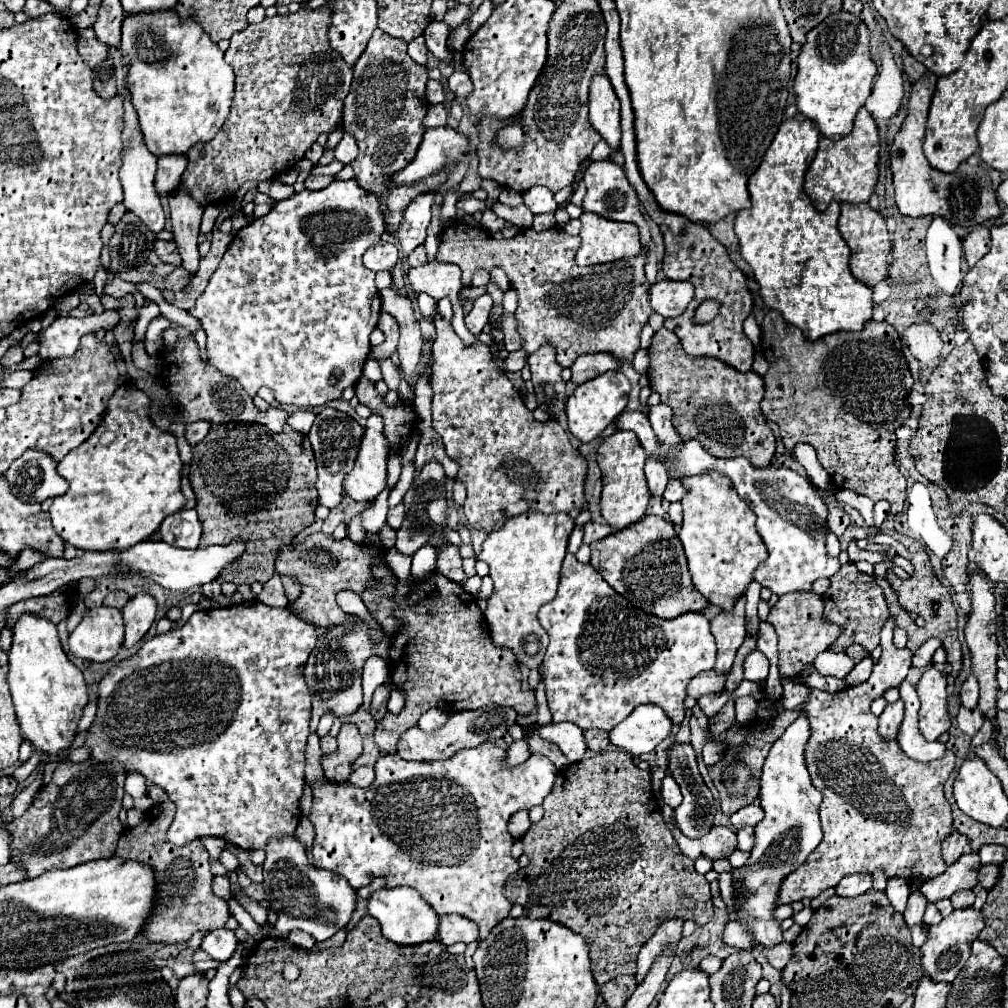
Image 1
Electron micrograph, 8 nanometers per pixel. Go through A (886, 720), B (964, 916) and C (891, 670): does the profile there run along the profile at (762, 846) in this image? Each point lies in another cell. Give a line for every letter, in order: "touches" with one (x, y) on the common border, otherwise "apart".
A: apart
B: apart
C: touches (804, 750)

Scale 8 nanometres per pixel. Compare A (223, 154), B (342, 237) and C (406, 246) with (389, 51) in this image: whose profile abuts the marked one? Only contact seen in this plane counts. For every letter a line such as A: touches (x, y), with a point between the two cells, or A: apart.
A: touches (347, 94)
B: touches (379, 197)
C: touches (408, 203)

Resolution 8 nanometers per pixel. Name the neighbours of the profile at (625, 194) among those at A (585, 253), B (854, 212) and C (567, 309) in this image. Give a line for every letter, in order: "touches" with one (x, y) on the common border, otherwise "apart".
A: touches (618, 220)
B: apart
C: touches (644, 265)

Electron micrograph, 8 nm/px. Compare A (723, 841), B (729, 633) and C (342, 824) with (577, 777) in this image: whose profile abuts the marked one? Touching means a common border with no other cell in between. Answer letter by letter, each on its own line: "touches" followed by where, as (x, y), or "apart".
A: touches (687, 856)
B: apart
C: touches (504, 887)

